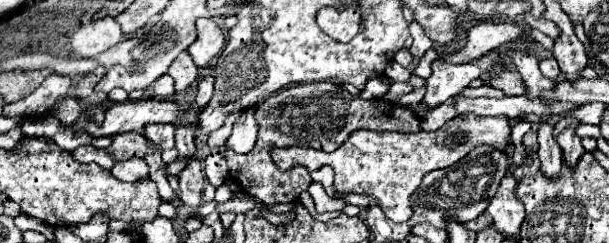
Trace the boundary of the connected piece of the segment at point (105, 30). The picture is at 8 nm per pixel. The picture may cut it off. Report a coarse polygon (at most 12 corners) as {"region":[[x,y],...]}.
{"region":[[114,17],[80,27],[70,43],[78,57],[96,57],[120,43]]}

